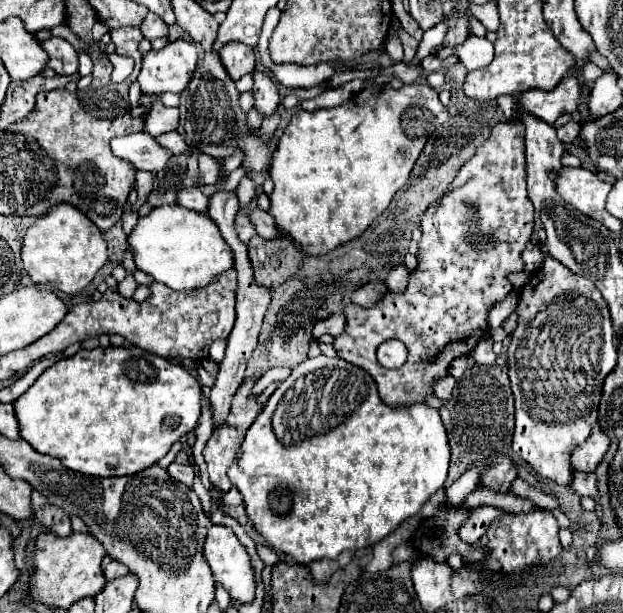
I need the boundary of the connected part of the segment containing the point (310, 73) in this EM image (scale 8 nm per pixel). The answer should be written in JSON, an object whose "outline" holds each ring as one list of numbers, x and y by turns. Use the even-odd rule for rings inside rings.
{"outline":[[260,57,260,65,268,69,278,83,282,83,288,89,310,89,326,81,334,71,340,71,340,67,328,67,328,65,314,65,314,67,300,67,300,65,276,65,270,57]]}

